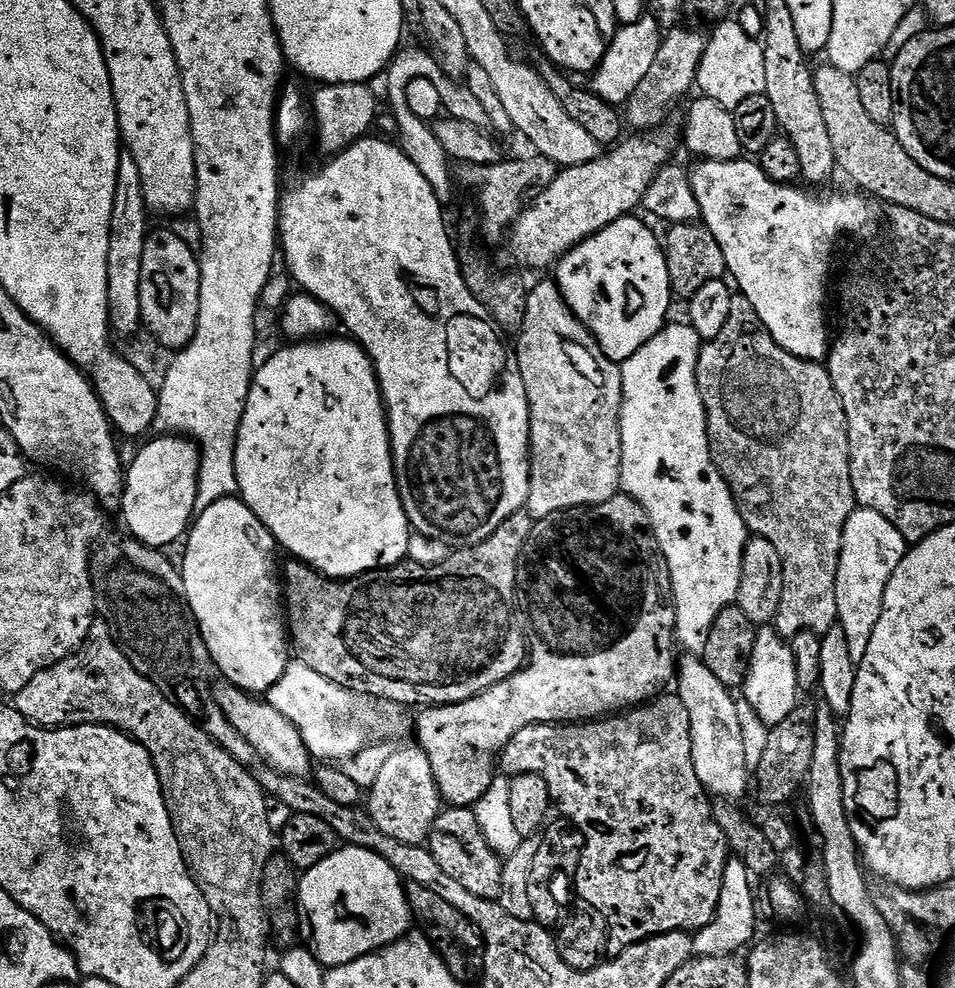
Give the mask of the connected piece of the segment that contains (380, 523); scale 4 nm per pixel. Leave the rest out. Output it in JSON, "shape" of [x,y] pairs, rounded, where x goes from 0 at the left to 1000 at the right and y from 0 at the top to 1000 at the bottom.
{"shape":[[[328,342],[321,346],[306,346],[294,356],[289,356],[276,369],[267,373],[258,415],[247,444],[247,492],[250,505],[283,536],[290,552],[303,560],[303,564],[324,571],[326,575],[349,587],[365,587],[380,579],[392,579],[396,575],[409,575],[427,562],[429,531],[427,521],[421,512],[419,497],[415,491],[415,473],[410,467],[410,444],[406,438],[406,417],[402,414],[402,404],[398,398],[398,388],[394,382],[394,369],[381,353],[368,342]]]}

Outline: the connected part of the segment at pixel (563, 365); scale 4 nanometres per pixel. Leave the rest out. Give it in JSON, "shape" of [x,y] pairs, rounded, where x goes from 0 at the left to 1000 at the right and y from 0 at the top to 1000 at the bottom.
{"shape":[[[581,282],[566,287],[558,286],[551,302],[551,326],[539,341],[538,359],[547,387],[551,391],[555,439],[553,456],[555,465],[555,492],[553,493],[552,521],[558,527],[585,523],[597,514],[617,514],[643,504],[650,497],[651,439],[649,416],[653,406],[650,369],[635,362],[626,346],[597,314],[588,302]]]}

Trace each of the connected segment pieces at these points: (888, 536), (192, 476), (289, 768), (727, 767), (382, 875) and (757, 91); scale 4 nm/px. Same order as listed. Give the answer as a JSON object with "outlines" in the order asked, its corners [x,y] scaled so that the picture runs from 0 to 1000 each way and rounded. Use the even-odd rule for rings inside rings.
{"outlines":[[[[897,513],[886,528],[877,569],[875,604],[877,633],[885,639],[890,664],[895,670],[903,667],[907,662],[907,654],[911,654],[915,634],[919,634],[919,626],[924,621],[928,593],[952,554],[951,548],[945,545],[945,540],[940,540],[932,527],[910,514]]],[[[168,439],[162,442],[142,463],[138,466],[138,471],[133,471],[132,481],[130,484],[130,501],[128,503],[128,519],[130,518],[130,530],[135,534],[137,541],[154,555],[164,557],[175,556],[175,551],[180,551],[184,546],[192,544],[198,537],[199,531],[202,529],[203,523],[206,521],[205,501],[207,500],[207,488],[209,487],[209,455],[208,452],[200,444],[194,443],[188,439]]],[[[234,695],[225,697],[226,710],[228,715],[232,715],[237,727],[253,743],[253,747],[258,747],[266,755],[266,759],[284,777],[293,780],[294,785],[321,786],[324,784],[321,781],[329,773],[329,766],[323,761],[312,738],[275,707],[257,700],[254,696]]],[[[720,662],[710,672],[710,703],[723,723],[723,743],[725,744],[725,766],[731,791],[735,791],[738,802],[758,812],[775,812],[785,802],[785,782],[781,777],[780,758],[777,755],[776,736],[770,719],[772,705],[743,678],[736,667],[729,662]]],[[[368,856],[353,857],[333,877],[321,880],[314,887],[314,905],[312,908],[320,935],[327,938],[327,947],[331,950],[329,963],[340,981],[353,980],[359,976],[371,974],[375,970],[385,968],[396,960],[428,946],[427,934],[432,934],[434,928],[427,917],[427,904],[419,887],[396,864],[382,858]]],[[[760,18],[749,28],[729,73],[729,87],[740,100],[766,113],[782,99],[799,96],[802,89],[800,49],[793,39],[779,32],[772,19]]]]}

